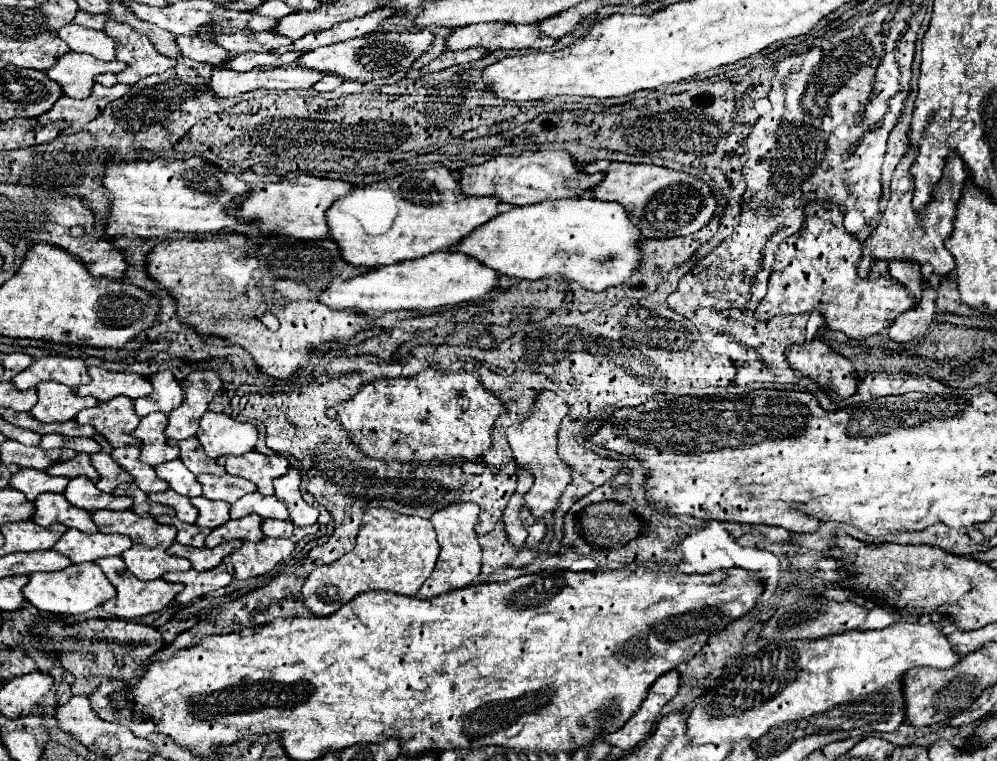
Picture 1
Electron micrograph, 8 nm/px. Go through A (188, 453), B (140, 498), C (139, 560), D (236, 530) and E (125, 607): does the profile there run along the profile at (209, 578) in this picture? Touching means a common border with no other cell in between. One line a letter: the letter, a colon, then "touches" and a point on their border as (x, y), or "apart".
A: apart
B: apart
C: touches (176, 570)
D: apart
E: touches (174, 582)

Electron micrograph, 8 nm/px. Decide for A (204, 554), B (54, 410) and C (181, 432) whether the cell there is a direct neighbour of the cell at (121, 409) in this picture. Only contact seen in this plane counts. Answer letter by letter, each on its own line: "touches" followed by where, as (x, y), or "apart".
A: apart
B: touches (84, 409)
C: apart

